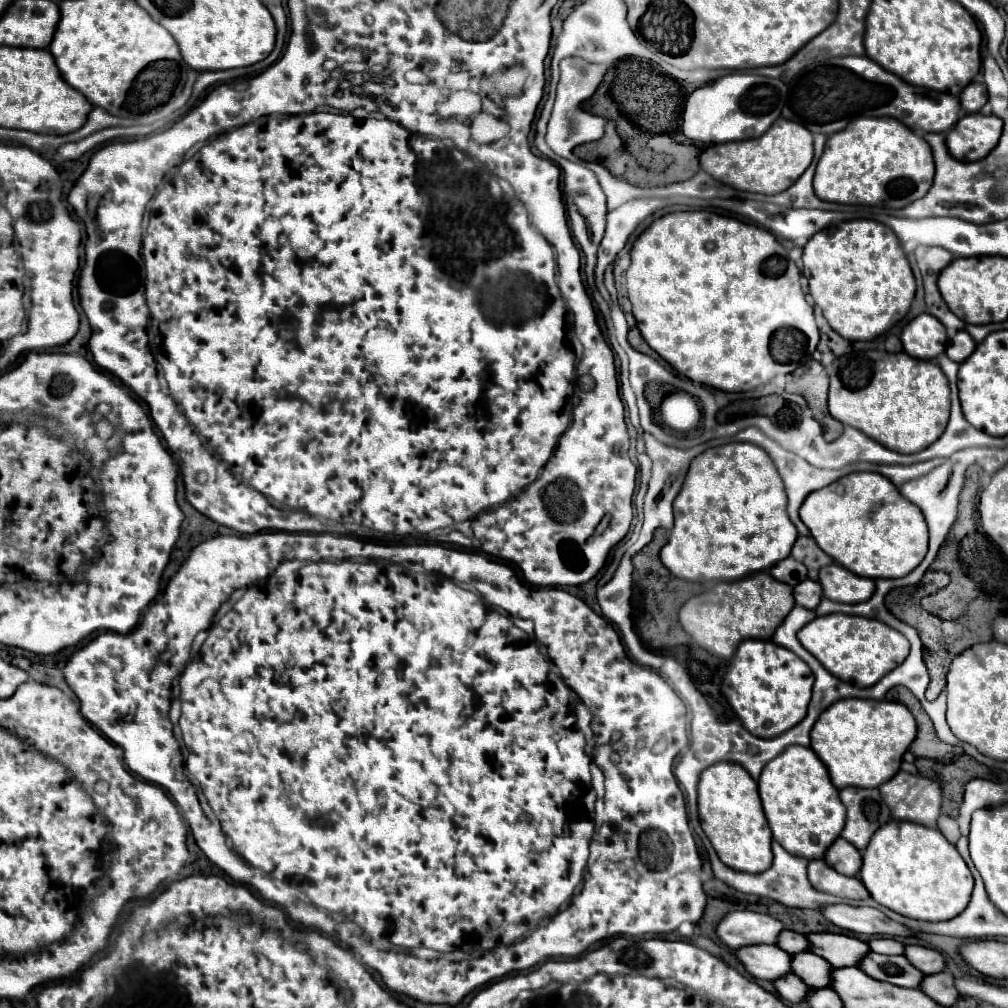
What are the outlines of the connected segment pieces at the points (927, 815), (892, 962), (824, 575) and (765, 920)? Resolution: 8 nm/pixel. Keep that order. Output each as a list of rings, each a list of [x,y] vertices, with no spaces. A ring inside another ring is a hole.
[[[899,771],[893,779],[883,783],[879,791],[893,819],[935,827],[941,815],[941,785],[937,781]]]
[[[865,953],[857,967],[877,979],[877,981],[887,981],[899,987],[919,987],[919,977],[923,977],[923,973],[919,969],[915,969],[903,955],[879,955],[879,953]]]
[[[831,563],[819,571],[819,583],[823,587],[823,595],[839,603],[861,603],[875,591],[875,581],[859,577],[837,563]]]
[[[729,911],[717,923],[715,933],[729,949],[739,949],[743,945],[775,943],[775,937],[783,925],[765,913],[755,911]]]

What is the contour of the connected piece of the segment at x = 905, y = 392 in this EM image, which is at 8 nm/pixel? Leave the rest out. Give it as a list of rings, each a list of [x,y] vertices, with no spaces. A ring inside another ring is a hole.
[[[857,351],[837,357],[829,367],[829,413],[845,425],[863,431],[867,437],[879,441],[897,453],[923,451],[935,443],[949,421],[949,379],[933,361],[921,361],[907,353],[887,351]]]

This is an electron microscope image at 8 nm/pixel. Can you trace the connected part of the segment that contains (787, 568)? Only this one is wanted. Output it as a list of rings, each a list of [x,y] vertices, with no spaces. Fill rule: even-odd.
[[[787,557],[787,559],[779,561],[775,567],[771,567],[769,573],[777,581],[783,581],[783,583],[787,583],[791,587],[795,587],[799,581],[807,579],[807,569],[799,561],[795,561],[793,557]]]

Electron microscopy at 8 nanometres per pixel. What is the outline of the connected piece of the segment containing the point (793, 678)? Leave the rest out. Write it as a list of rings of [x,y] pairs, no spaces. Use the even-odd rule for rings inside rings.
[[[747,639],[739,645],[721,683],[723,695],[739,715],[745,729],[751,735],[763,739],[781,735],[805,717],[811,699],[811,687],[813,673],[805,661],[801,661],[793,651],[775,645],[773,641],[759,639]]]

